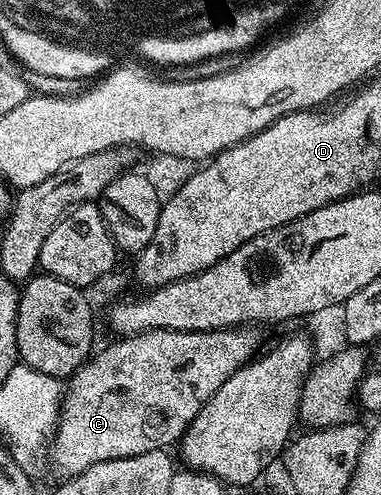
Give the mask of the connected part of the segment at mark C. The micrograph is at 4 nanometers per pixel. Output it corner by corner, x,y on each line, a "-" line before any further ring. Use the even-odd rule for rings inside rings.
256,329
144,330
142,334
118,337
116,340
113,340
117,342
111,343
106,350
98,349
90,357
89,361
68,379
67,389
64,391
61,399
61,416
57,419
57,431
53,433
52,443
47,450
48,461
53,461
53,466
61,473
60,477
62,479
67,479
73,477
74,474
87,472
87,468
91,468
103,460
130,458
131,456
139,456
143,452
165,450
169,448
172,442
174,445
180,439
181,435
185,433
185,430
191,424
191,420
195,420
195,416
201,411
203,404
207,404
207,400
211,400
211,396
215,396
215,392
219,392
219,388
223,388
225,381
231,376
235,376
235,372
239,372
239,368
243,368
248,362
253,361
259,350
259,347
257,347
257,334
253,330

